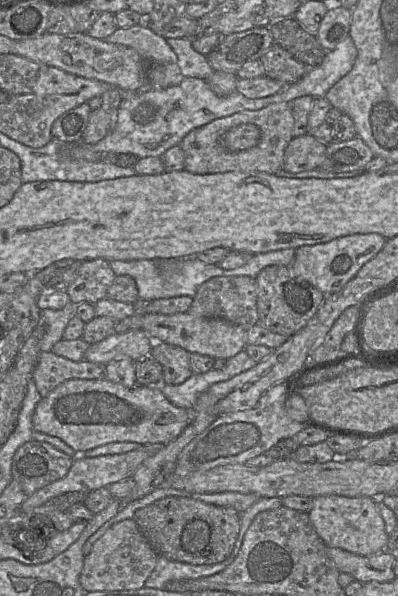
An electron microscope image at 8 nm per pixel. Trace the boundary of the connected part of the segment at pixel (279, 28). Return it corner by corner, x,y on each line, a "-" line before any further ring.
293,16
273,23
269,30
275,45
281,46
308,68
316,67
324,60
327,51

